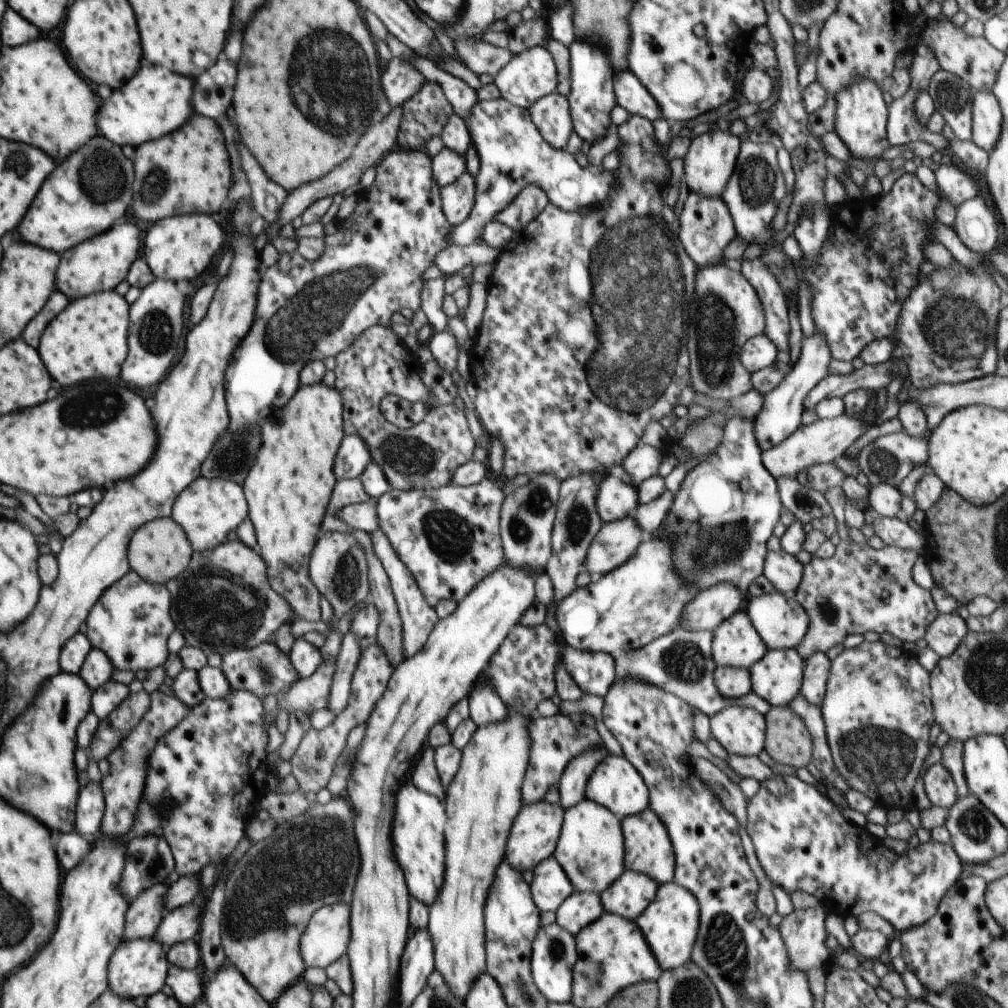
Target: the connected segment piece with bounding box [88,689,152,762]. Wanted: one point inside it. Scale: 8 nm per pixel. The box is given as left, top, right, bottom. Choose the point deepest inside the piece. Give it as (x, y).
(113, 729)

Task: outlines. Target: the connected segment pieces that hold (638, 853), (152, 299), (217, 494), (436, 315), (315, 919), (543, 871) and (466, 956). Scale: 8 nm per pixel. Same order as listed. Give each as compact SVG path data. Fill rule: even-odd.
M648 807L640 814L621 819L625 840L625 868L647 874L659 885L673 881L675 875L675 850L661 818Z
M156 279L141 290L140 296L130 309L131 325L129 330L130 362L122 366L122 380L136 386L154 386L172 368L178 342L184 332L184 306L186 298L176 288L174 281Z
M209 476L197 480L177 497L171 517L189 537L194 553L211 551L222 544L230 530L236 530L248 516L248 506L241 483Z
M429 279L421 292L421 309L425 312L434 332L450 331L449 316L444 312L445 279Z
M351 905L324 906L314 912L300 939L301 957L308 967L326 968L343 954L350 942Z
M554 856L542 861L533 870L531 895L542 913L555 913L558 907L575 892L572 883Z
M512 709L505 719L479 726L470 742L462 749L463 757L458 772L448 786L446 794L446 880L443 882L438 898L429 908L429 925L427 931L433 942L435 969L446 981L450 992L464 1001L471 986L482 973L486 972L486 939L484 904L492 880L496 876L496 868L502 862L506 838L512 828L516 815L523 802L521 788L529 765L531 736L529 724L533 716L525 715Z

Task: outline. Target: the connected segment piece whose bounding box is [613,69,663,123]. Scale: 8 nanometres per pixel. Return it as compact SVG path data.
M626 69L621 73L614 73L613 87L617 104L628 110L631 115L647 118L651 123L663 119L658 100L646 90L632 71Z

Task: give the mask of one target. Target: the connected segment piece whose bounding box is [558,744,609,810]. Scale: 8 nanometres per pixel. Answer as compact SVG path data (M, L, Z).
M603 744L598 749L585 751L567 764L558 784L559 804L564 810L572 808L586 798L585 792L588 779L606 754L609 753Z

